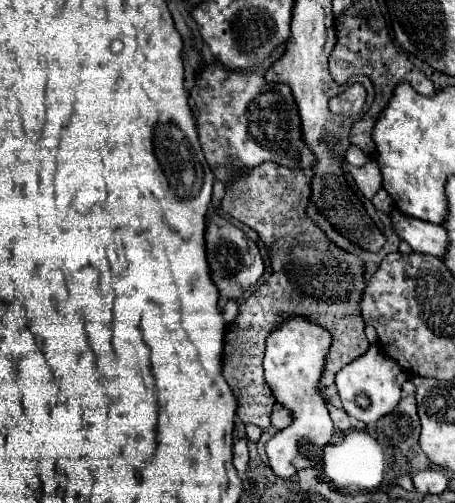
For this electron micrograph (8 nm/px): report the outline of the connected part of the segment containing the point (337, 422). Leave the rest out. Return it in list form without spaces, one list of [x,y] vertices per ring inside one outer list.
[[[328,402],[328,410],[330,410],[330,418],[332,418],[332,422],[334,422],[336,432],[344,434],[346,430],[350,430],[350,428],[352,428],[352,426],[350,426],[350,416],[348,416],[342,408],[336,408],[334,404],[330,404],[330,402]]]

